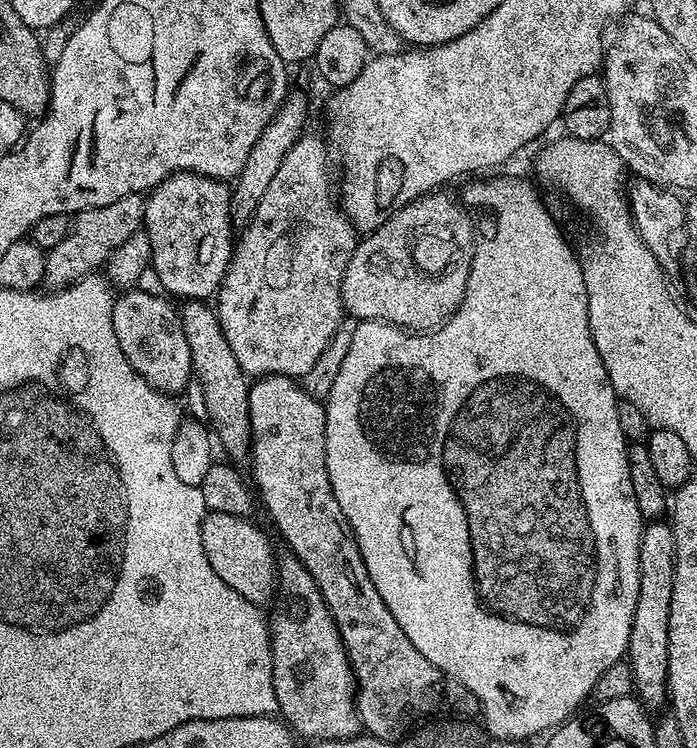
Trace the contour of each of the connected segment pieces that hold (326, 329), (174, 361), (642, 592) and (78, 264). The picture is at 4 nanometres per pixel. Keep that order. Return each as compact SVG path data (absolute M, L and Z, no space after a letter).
M305 134L290 146L290 154L282 158L282 167L274 174L270 187L250 222L239 233L232 261L224 271L224 281L214 297L220 329L238 358L245 376L290 376L302 378L318 362L322 350L330 346L330 338L345 319L340 287L346 266L358 243L358 233L348 221L344 209L334 195L334 180L328 173L330 149L325 137Z
M128 290L115 297L112 306L114 334L118 334L118 346L122 346L122 354L160 392L177 394L193 379L190 362L190 345L186 343L186 334L182 334L182 322L179 311L167 304L163 295L155 296L152 292Z
M648 522L640 533L638 554L638 606L634 606L634 622L630 628L630 642L626 663L634 674L635 695L649 710L665 703L668 696L668 627L670 626L670 598L674 594L674 566L676 547L671 523Z
M135 192L126 198L118 198L118 202L110 202L110 206L98 206L75 213L66 238L62 238L58 246L47 249L43 283L49 289L59 290L103 269L112 252L118 250L118 246L122 246L122 242L126 242L134 233L141 231L144 223L144 201L145 197Z

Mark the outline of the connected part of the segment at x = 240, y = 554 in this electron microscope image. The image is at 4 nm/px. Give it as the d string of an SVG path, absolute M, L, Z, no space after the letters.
M208 512L200 527L202 546L214 574L218 574L218 578L222 578L226 586L242 594L242 598L252 604L264 606L273 599L276 591L278 556L272 553L272 544L268 541L267 534L252 522L251 519L234 514Z

